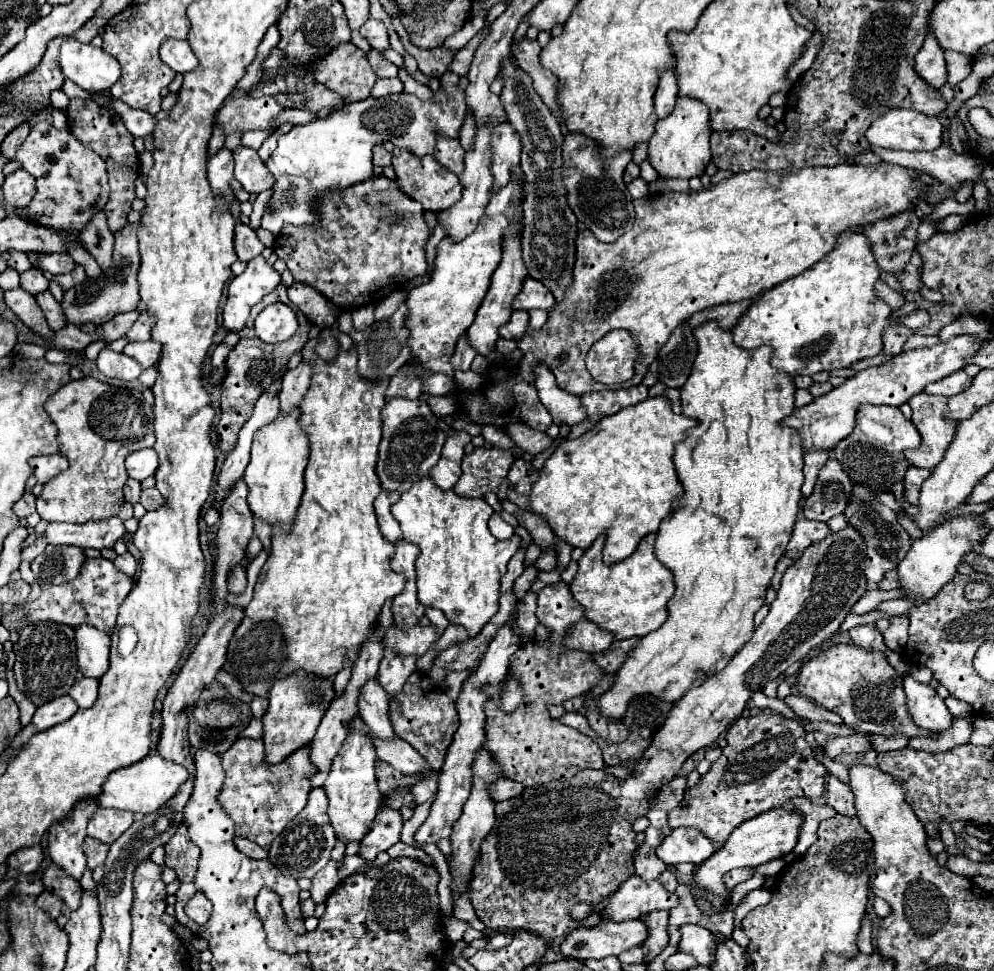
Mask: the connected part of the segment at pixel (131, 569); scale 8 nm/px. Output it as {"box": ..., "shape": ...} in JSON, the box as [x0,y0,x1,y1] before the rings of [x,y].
{"box":[113,552,137,576],"shape":[[[127,552],[125,554],[121,554],[121,556],[115,556],[113,558],[113,564],[115,564],[115,568],[119,568],[121,572],[125,572],[127,576],[135,576],[135,572],[137,572],[137,560],[135,558],[131,558]]]}

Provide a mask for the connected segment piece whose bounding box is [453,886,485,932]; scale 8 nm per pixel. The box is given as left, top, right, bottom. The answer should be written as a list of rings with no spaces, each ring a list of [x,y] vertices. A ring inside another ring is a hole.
[[[467,886],[467,892],[459,894],[459,898],[455,900],[455,912],[453,912],[453,916],[471,922],[471,928],[483,932],[485,926],[483,926],[483,924],[479,922],[479,918],[475,916],[475,910],[473,910],[473,906],[471,906],[471,898],[469,898],[469,892],[471,892],[471,890],[469,890],[469,886]]]

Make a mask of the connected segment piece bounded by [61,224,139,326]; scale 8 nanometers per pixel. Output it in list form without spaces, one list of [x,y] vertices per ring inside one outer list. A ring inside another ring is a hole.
[[[127,224],[123,230],[115,232],[115,248],[113,258],[115,264],[109,270],[109,274],[103,272],[101,278],[87,278],[85,284],[79,284],[65,292],[61,300],[61,310],[65,314],[65,320],[75,326],[83,326],[87,322],[93,322],[95,326],[101,326],[109,322],[113,316],[121,312],[135,310],[139,306],[139,292],[137,292],[137,270],[139,270],[139,250],[137,250],[137,230],[139,224]]]

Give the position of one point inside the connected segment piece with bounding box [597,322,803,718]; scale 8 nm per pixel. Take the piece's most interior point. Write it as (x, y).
(742, 471)

